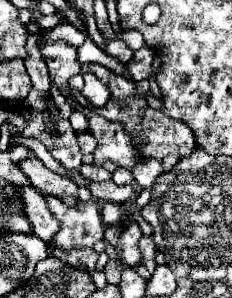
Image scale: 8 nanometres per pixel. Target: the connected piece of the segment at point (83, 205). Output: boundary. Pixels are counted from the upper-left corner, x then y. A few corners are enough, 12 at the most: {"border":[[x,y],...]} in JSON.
{"border":[[49,195],[45,201],[59,231],[51,241],[69,251],[103,239],[95,199],[75,207]]}

